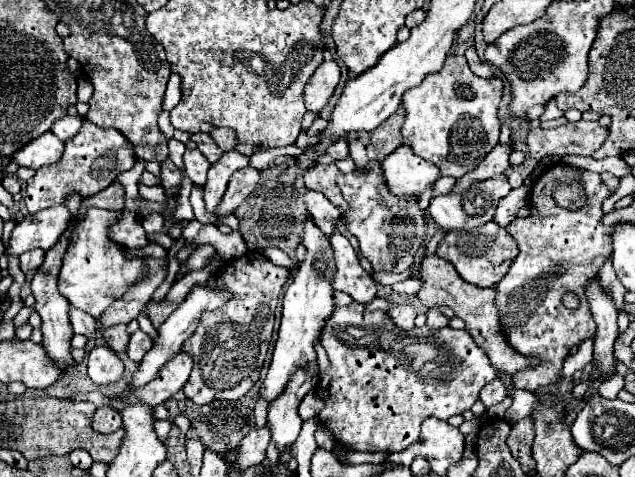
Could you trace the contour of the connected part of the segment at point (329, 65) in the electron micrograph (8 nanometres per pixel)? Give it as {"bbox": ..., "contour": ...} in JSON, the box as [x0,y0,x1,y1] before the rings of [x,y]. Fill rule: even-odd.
{"bbox":[304,60,340,112],"contour":[[[324,60],[306,84],[306,90],[304,90],[306,92],[306,108],[312,112],[320,112],[332,98],[338,82],[340,82],[338,64],[334,60]]]}

